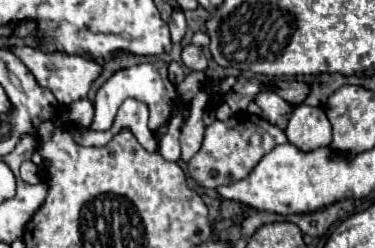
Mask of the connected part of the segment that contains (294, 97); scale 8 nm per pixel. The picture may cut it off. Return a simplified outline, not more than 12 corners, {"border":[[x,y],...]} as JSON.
{"border":[[297,79],[275,83],[277,95],[287,103],[301,103],[309,85]]}

